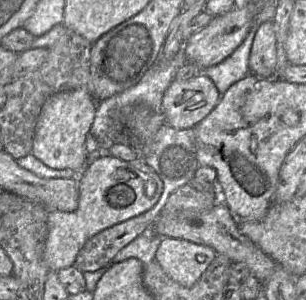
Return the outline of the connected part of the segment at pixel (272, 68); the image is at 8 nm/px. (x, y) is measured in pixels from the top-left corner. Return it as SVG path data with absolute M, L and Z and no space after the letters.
M273 21L262 23L253 40L249 57L249 70L258 77L271 79L276 76L276 33Z

